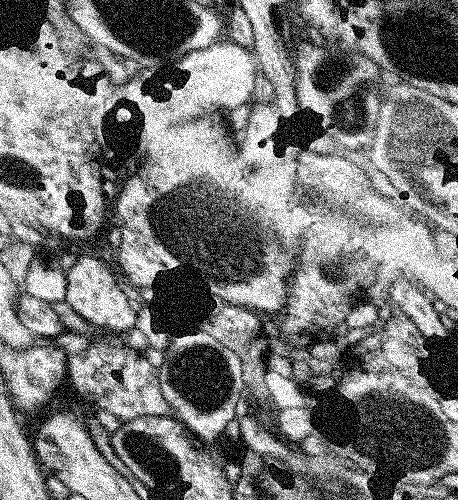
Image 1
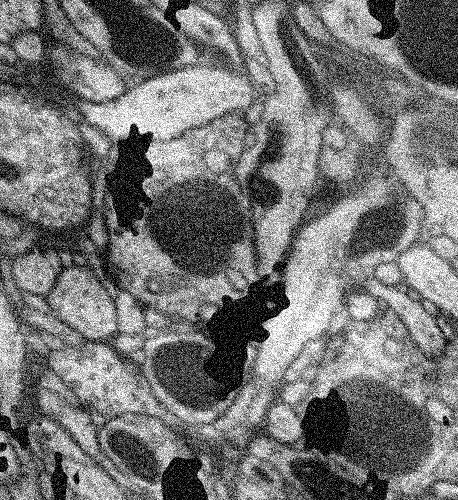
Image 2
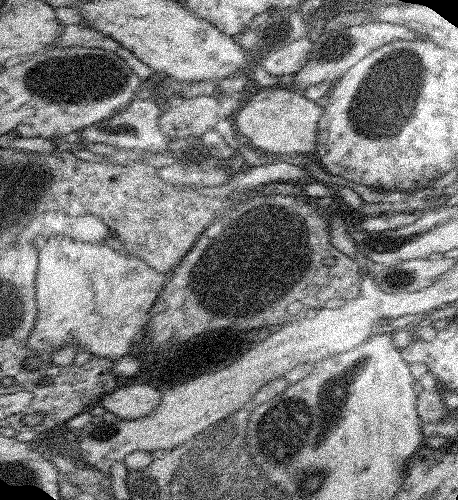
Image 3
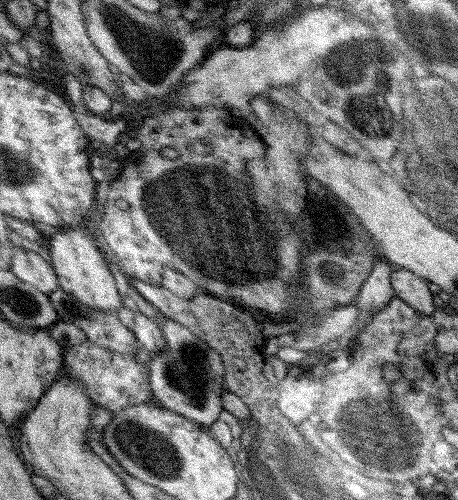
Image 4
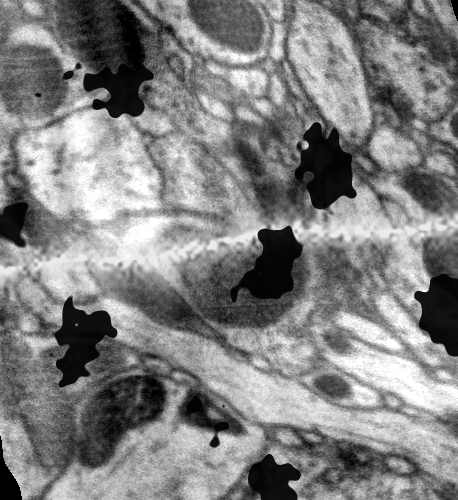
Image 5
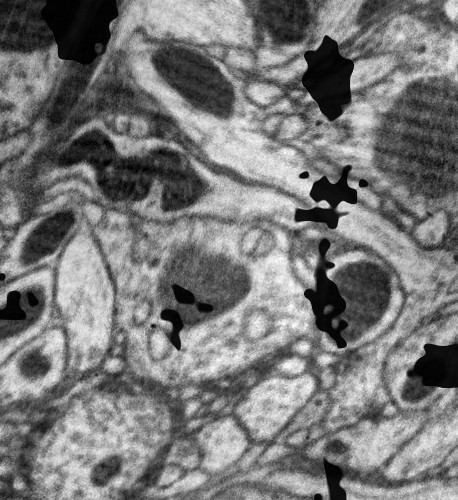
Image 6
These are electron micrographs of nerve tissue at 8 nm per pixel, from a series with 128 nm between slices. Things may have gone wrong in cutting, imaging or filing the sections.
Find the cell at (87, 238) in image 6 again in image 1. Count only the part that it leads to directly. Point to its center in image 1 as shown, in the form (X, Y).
(225, 74)

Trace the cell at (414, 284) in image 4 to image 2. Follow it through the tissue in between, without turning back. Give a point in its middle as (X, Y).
(423, 330)

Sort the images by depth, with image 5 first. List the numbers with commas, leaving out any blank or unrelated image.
5, 3, 4, 1, 2, 6

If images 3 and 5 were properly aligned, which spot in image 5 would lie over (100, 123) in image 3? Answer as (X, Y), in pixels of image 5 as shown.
(220, 60)

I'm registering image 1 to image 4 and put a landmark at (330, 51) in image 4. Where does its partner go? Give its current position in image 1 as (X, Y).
(315, 65)

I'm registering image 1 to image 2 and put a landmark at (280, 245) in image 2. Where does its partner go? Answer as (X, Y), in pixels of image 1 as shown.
(287, 252)

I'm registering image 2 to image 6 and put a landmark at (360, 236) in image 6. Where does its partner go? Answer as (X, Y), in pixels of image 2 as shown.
(258, 366)

